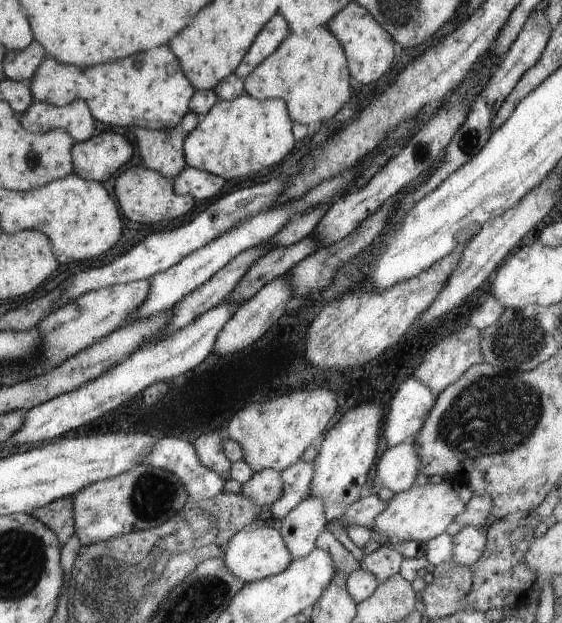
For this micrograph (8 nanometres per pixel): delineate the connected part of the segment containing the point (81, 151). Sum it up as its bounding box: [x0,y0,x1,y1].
[72,131,133,183]

